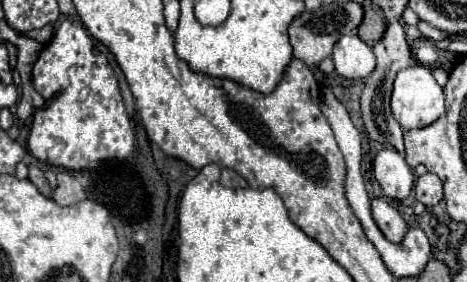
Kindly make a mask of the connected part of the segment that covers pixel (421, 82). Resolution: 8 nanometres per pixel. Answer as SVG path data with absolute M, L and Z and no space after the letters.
M415 64L397 72L393 84L393 96L391 96L391 112L403 130L425 128L445 112L443 88L435 82L429 68L425 68L423 64Z

